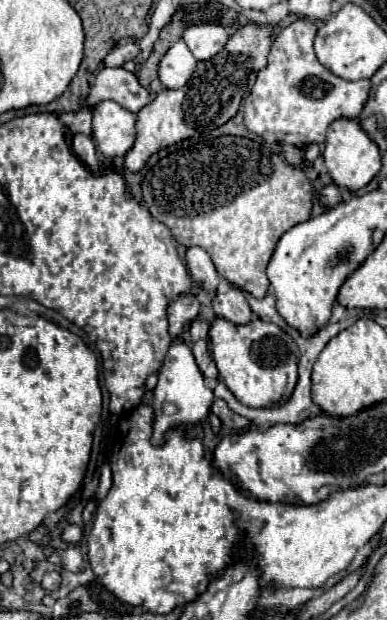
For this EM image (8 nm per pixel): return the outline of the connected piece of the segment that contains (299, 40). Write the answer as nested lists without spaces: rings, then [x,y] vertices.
[[[306,18],[296,20],[296,24],[288,24],[276,36],[270,54],[268,66],[258,72],[256,84],[252,92],[244,100],[244,124],[248,130],[264,138],[266,142],[284,140],[292,146],[306,146],[310,142],[322,144],[326,140],[326,128],[336,118],[356,118],[368,96],[370,96],[370,80],[348,82],[326,70],[312,50],[316,24],[300,24],[312,22]]]

